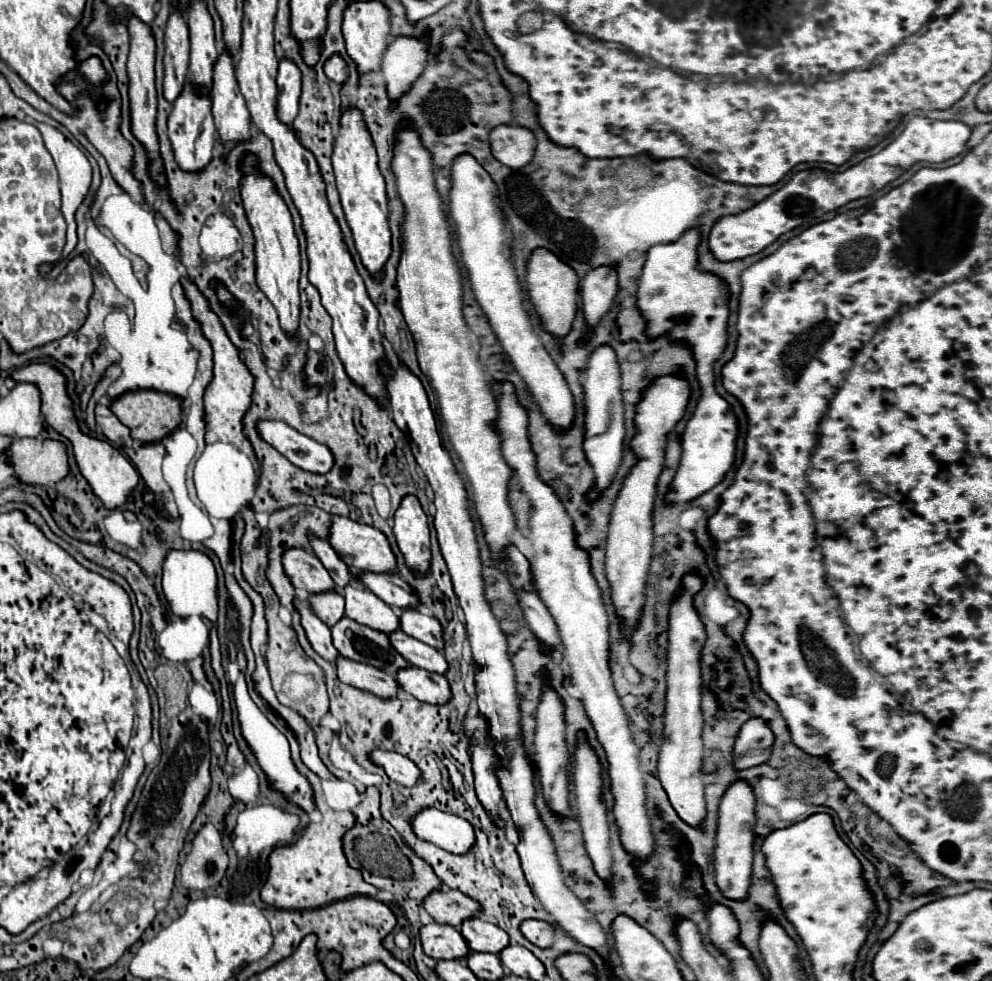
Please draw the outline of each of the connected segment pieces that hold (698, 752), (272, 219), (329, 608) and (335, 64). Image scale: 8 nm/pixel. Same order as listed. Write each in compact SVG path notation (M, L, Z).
M696 575L682 579L684 589L676 597L676 605L670 609L668 629L668 693L666 693L666 715L664 715L664 743L658 759L658 779L668 795L670 805L678 817L690 827L702 827L706 819L706 799L702 783L702 675L700 675L700 651L706 641L704 625L692 607L692 593L702 589L702 581Z
M248 155L244 159L244 179L242 179L242 201L248 215L248 221L254 231L256 239L256 283L262 293L272 301L274 309L278 311L280 325L286 335L294 337L298 331L300 319L300 245L294 233L294 223L290 211L282 197L276 193L272 181L260 175L254 167L256 157Z
M324 591L324 593L314 593L308 597L308 603L312 611L328 625L332 627L342 615L344 615L344 597L336 591Z
M334 55L332 59L328 59L326 65L324 65L324 71L338 85L342 85L346 81L346 63L344 63L344 59L340 55Z

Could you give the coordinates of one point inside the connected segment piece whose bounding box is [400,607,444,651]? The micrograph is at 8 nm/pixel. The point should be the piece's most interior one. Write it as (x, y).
(425, 628)

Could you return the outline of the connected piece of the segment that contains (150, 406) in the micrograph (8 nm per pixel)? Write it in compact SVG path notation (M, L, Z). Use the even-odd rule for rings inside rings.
M138 389L116 397L110 405L110 411L120 419L120 423L124 423L130 429L132 439L140 443L154 443L168 437L168 433L172 433L180 425L182 417L180 401L176 401L176 397L168 397L168 393L152 393L150 389L148 391Z

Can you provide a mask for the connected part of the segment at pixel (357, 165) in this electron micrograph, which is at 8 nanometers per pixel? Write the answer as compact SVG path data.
M348 109L340 117L340 129L332 153L332 165L346 221L352 229L356 251L362 259L362 265L368 269L372 277L382 279L386 261L392 253L392 233L388 227L388 199L386 199L384 177L378 169L376 149L362 121L362 113L358 109Z

